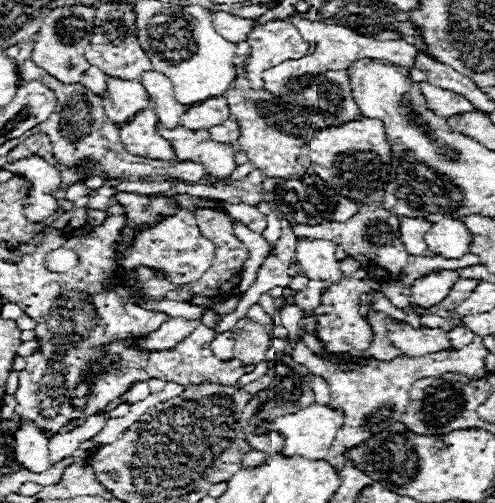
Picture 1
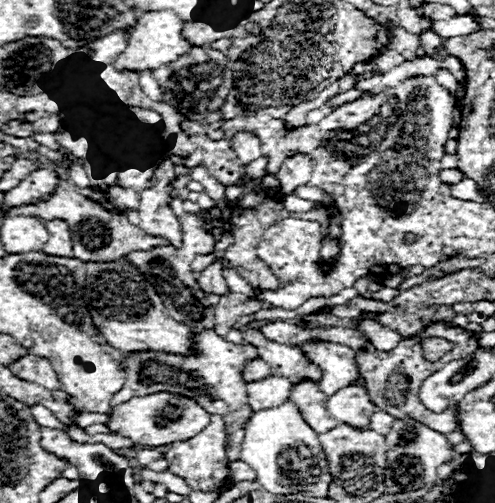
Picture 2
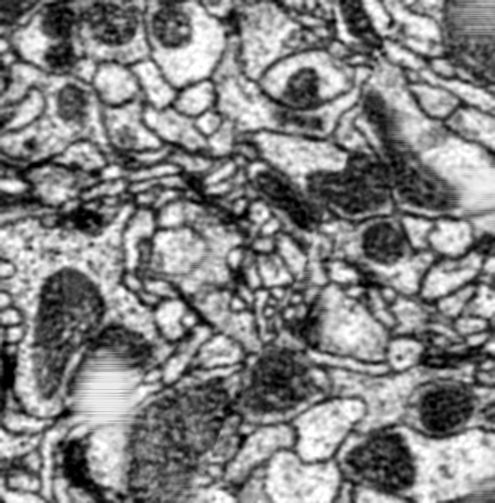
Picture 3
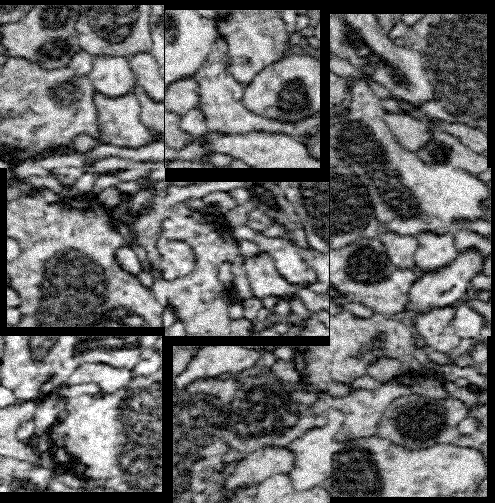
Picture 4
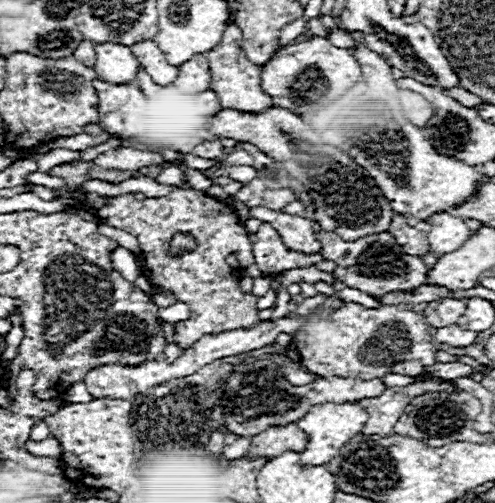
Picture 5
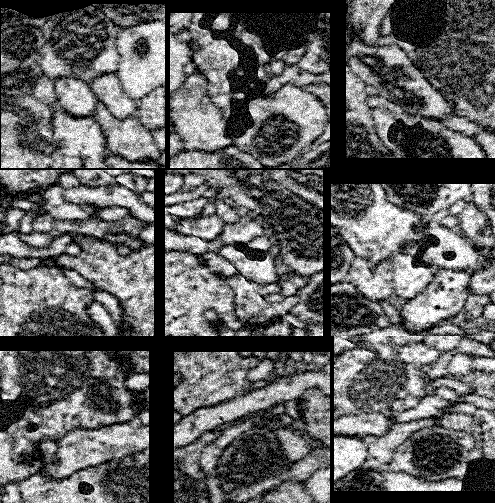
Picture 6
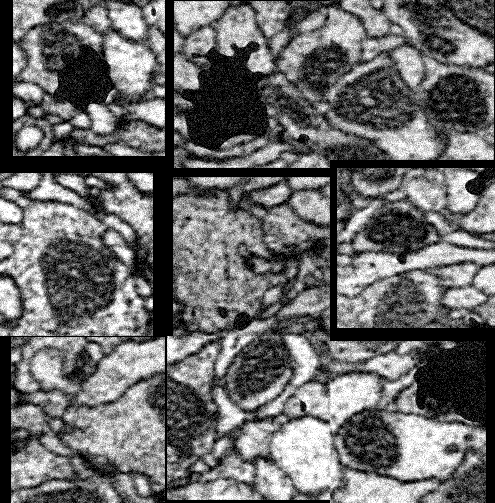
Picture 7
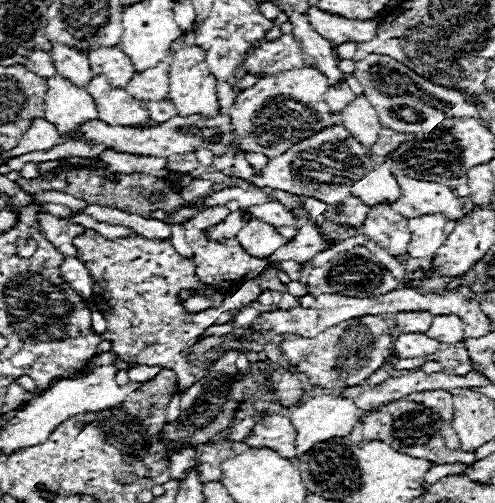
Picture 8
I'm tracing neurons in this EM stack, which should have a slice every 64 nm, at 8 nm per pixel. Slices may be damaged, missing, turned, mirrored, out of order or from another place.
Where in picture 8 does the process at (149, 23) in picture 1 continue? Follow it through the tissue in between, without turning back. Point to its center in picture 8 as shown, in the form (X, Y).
(149, 28)

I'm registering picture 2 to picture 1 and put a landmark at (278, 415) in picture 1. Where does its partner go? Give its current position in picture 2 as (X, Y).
(191, 53)

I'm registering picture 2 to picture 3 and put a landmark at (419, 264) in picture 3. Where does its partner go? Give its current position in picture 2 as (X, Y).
(55, 210)

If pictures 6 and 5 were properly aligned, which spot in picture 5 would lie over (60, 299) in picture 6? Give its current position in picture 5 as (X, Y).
(80, 244)

